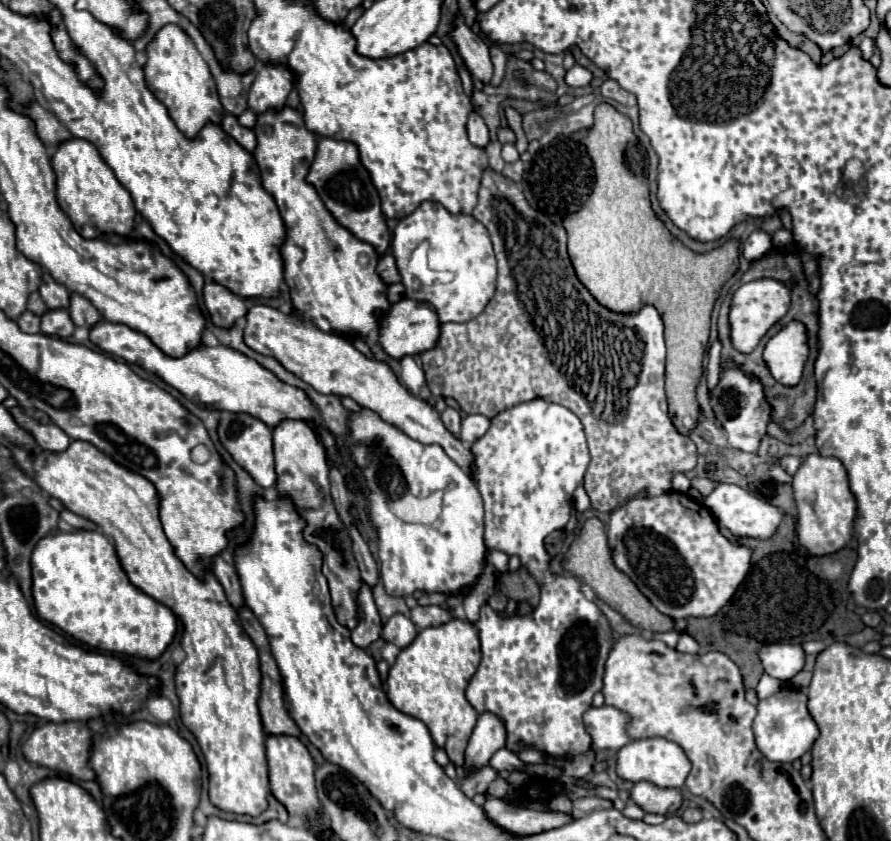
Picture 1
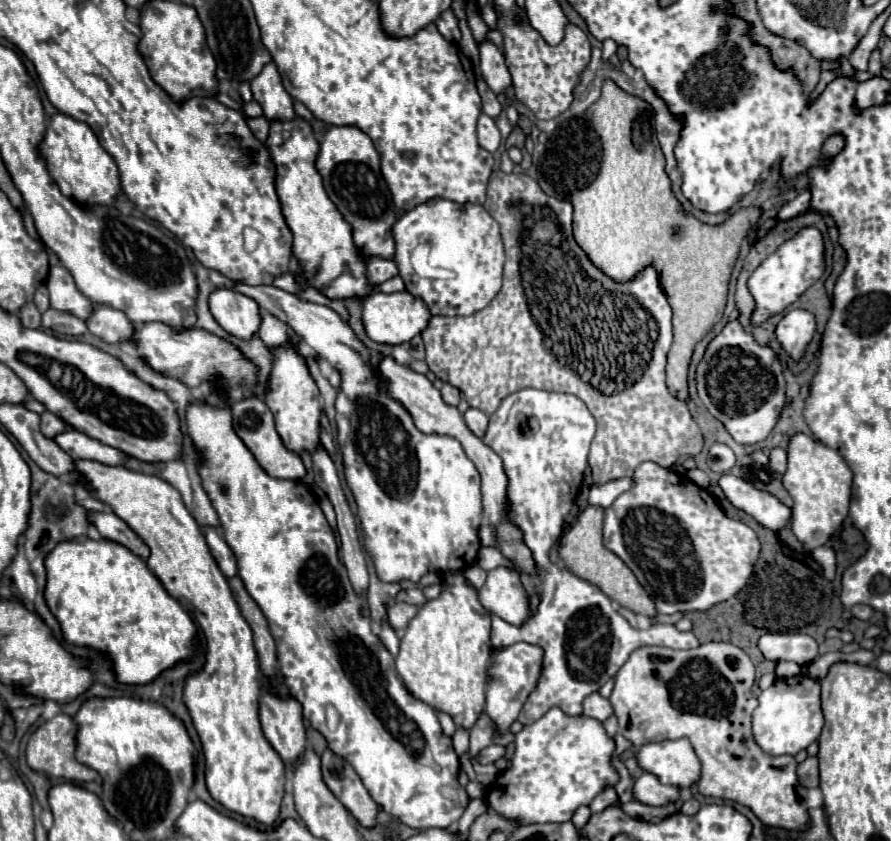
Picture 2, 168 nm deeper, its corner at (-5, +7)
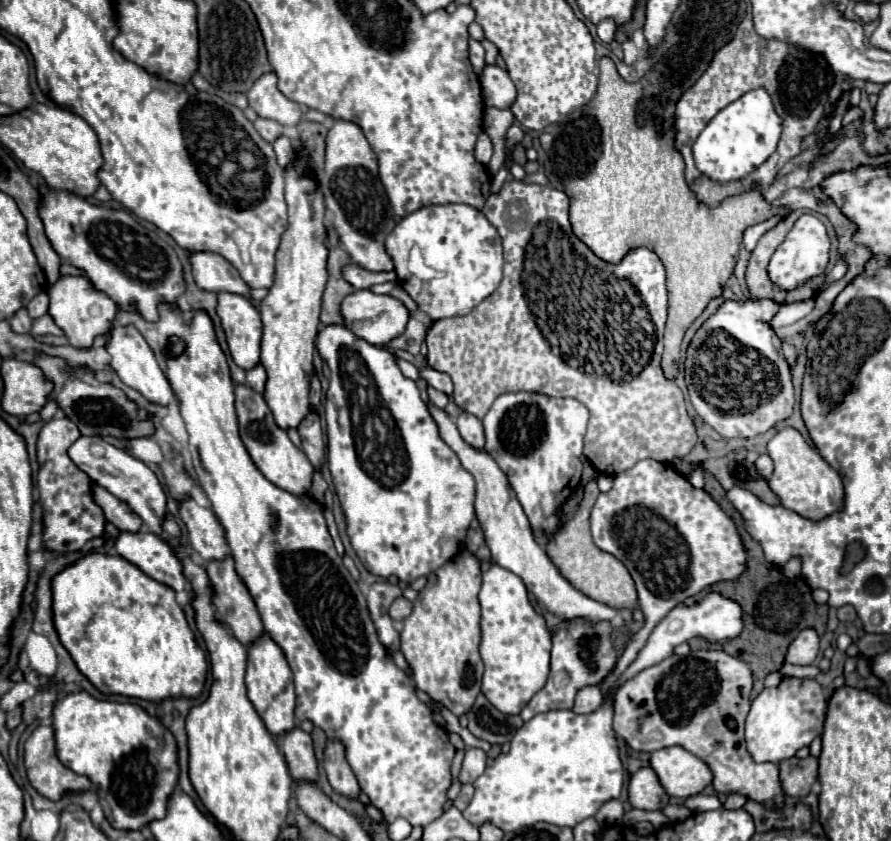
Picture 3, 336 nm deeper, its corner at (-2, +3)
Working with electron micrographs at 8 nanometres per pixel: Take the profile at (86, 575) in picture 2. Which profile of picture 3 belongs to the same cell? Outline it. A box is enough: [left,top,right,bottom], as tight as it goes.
[52,553,208,701]

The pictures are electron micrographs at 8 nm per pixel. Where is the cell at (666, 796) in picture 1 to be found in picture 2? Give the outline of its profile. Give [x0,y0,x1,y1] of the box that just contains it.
[633,773,679,807]

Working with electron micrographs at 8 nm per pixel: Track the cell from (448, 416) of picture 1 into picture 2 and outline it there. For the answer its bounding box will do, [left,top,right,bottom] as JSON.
[441,385,459,407]

